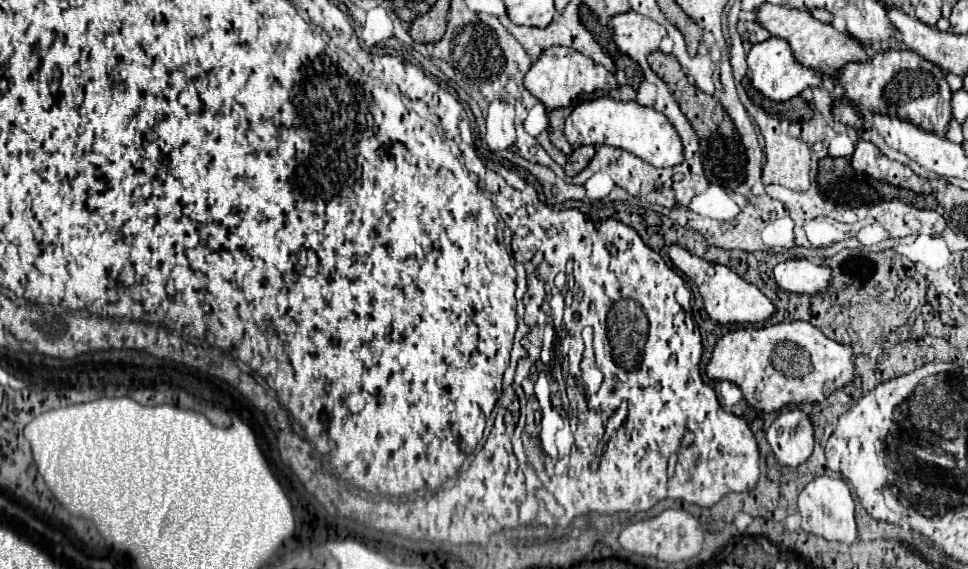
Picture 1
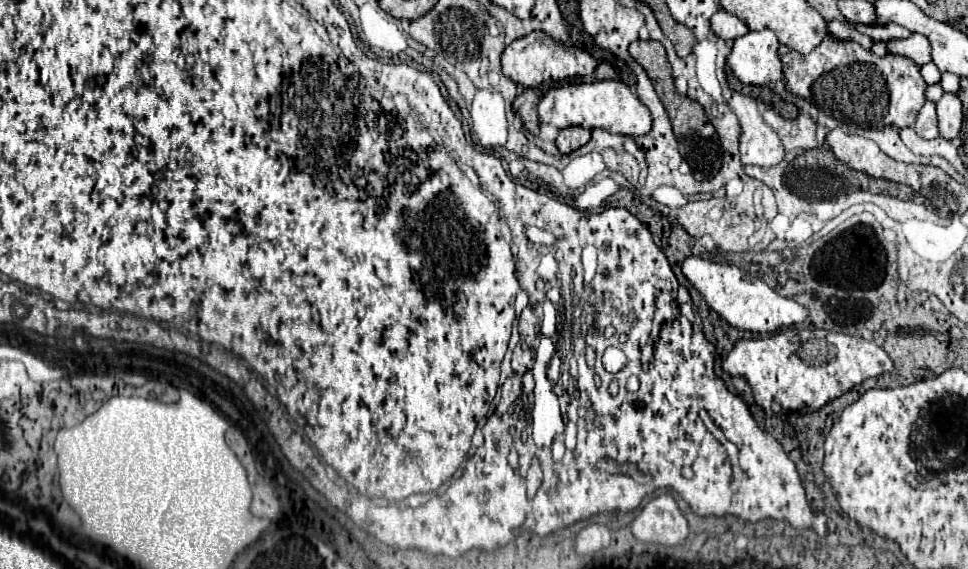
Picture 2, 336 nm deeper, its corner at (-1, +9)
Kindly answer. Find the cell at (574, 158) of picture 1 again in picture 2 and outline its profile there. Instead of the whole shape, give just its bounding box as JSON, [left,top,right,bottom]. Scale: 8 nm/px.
[557,126,591,154]

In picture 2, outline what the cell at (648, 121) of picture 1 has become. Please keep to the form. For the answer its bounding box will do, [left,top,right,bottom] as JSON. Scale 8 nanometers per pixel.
[537,80,651,136]

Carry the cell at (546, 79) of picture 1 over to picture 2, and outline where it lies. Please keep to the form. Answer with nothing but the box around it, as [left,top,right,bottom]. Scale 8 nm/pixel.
[501,32,597,88]

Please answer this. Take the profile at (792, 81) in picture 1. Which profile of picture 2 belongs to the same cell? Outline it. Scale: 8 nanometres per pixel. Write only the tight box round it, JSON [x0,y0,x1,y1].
[727,32,783,86]

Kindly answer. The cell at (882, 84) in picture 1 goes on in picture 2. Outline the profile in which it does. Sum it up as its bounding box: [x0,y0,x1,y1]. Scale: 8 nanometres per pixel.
[777,34,927,128]

